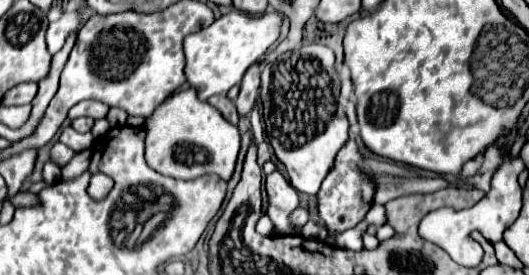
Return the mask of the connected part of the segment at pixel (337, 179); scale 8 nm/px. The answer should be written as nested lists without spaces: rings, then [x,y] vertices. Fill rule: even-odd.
[[[351,139],[337,155],[337,163],[333,167],[333,171],[329,171],[329,175],[325,177],[319,193],[317,193],[317,211],[319,217],[325,223],[328,237],[325,243],[337,247],[335,243],[335,235],[355,227],[363,215],[369,211],[369,205],[375,199],[375,191],[377,191],[377,183],[375,177],[377,175],[393,175],[393,177],[401,177],[401,179],[409,179],[409,177],[419,177],[419,173],[411,167],[399,165],[395,161],[383,161],[383,159],[373,159],[373,157],[363,157],[363,153],[359,151],[355,139]]]

